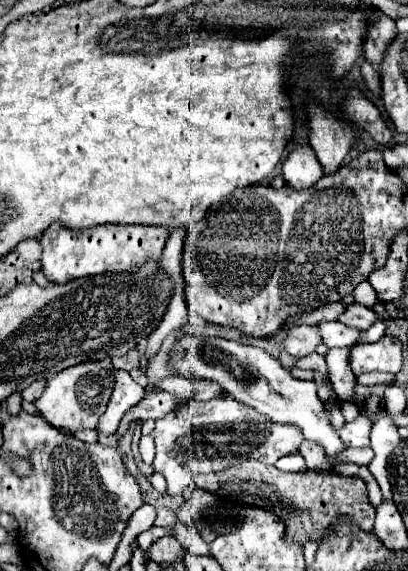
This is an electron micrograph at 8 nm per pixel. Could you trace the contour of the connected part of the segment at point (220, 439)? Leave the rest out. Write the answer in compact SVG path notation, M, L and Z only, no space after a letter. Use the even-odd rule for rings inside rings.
M221 395L209 403L189 401L189 405L178 405L175 411L155 421L151 435L155 437L156 447L153 469L167 479L169 495L181 495L193 483L195 475L217 473L245 459L275 465L283 455L297 453L303 443L303 435L297 427L271 423L267 417L231 399L231 395ZM247 425L253 427L245 429Z

